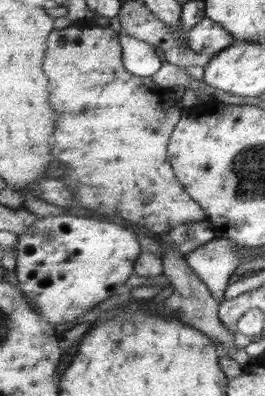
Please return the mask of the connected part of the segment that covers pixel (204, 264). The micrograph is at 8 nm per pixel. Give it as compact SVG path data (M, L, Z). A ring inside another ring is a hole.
M216 236L189 253L184 260L218 302L223 301L223 293L229 287L228 281L233 271L243 263L243 257L239 256L239 245L225 236Z

